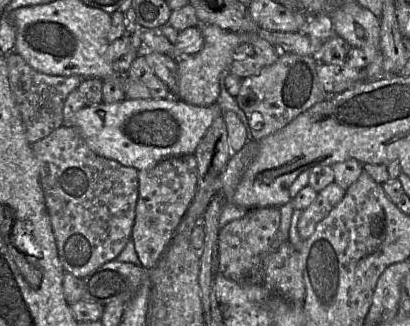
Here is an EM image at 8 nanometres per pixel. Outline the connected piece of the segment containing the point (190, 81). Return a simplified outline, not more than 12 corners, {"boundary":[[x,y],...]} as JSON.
{"boundary":[[198,24],[199,52],[177,59],[172,97],[207,107],[239,45],[264,67],[279,49],[257,34]]}

